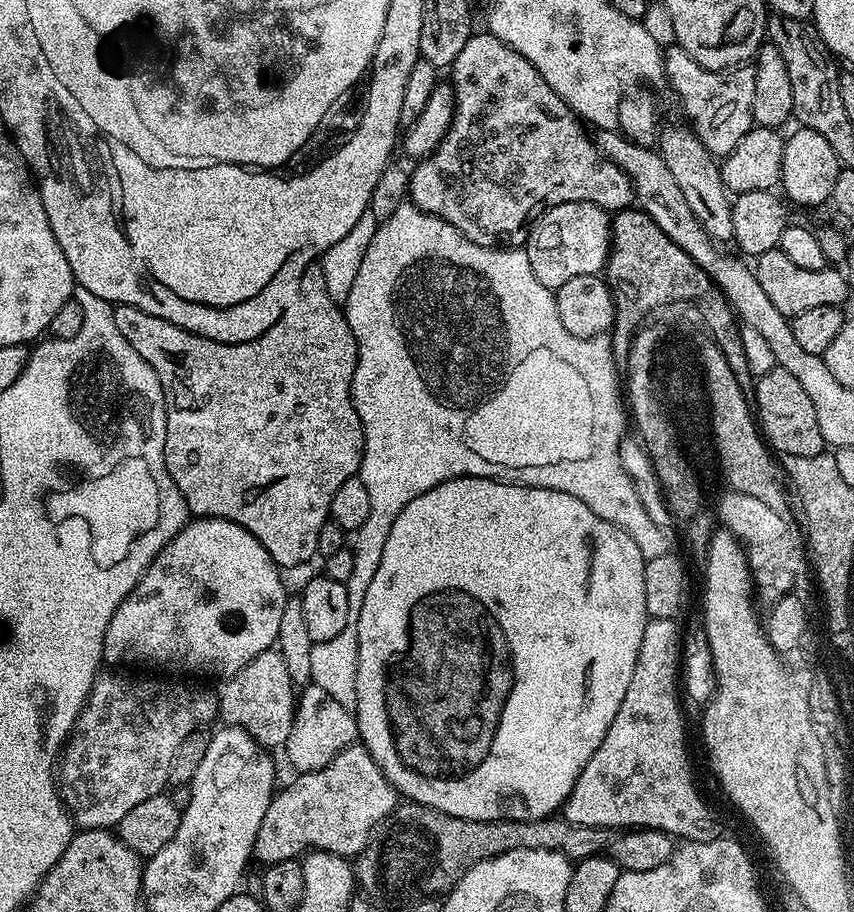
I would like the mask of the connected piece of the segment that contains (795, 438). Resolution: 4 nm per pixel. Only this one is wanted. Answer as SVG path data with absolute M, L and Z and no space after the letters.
M772 368L770 374L762 374L754 384L754 415L759 431L768 448L781 457L786 454L798 454L798 458L810 458L825 451L822 430L818 430L818 418L814 415L814 406L806 390L794 379L794 374Z

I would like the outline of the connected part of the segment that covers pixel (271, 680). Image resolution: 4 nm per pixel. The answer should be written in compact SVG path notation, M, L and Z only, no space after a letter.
M280 651L258 654L258 658L246 662L238 674L227 677L223 684L224 689L218 692L218 716L225 725L244 728L269 750L286 744L295 721L298 688L292 683L290 670L286 670L286 658L282 658Z

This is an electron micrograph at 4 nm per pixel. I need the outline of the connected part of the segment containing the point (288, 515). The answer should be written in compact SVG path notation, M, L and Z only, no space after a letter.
M319 263L306 266L306 270L300 276L300 286L290 294L290 302L284 308L284 313L278 318L270 330L266 330L258 338L241 344L223 344L217 340L211 340L205 336L199 336L193 332L187 332L185 328L174 326L174 322L166 322L166 318L158 318L154 314L146 314L146 310L138 310L138 306L129 304L117 304L113 307L114 323L118 330L142 358L158 374L158 382L164 391L164 407L168 409L166 414L166 442L164 443L164 461L170 478L178 486L182 498L186 502L189 513L199 518L222 518L250 530L262 546L266 546L266 554L281 569L296 568L299 564L307 562L311 556L317 555L318 530L330 519L328 511L330 502L334 502L334 490L342 486L351 476L360 471L360 460L364 456L364 431L362 422L358 418L356 408L352 404L352 379L356 369L358 350L354 342L354 334L350 330L348 320L344 317L343 307L335 304L326 294L326 278L322 274Z

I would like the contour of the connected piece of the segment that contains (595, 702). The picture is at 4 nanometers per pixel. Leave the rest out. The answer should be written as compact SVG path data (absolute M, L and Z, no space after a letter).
M459 476L426 490L426 494L418 494L418 498L414 498L414 502L410 502L410 506L406 506L398 518L394 518L394 526L390 526L390 538L386 538L386 546L382 550L382 562L378 562L378 571L370 581L370 590L366 590L366 598L362 598L362 610L354 622L358 626L358 702L354 709L358 740L372 755L374 762L378 762L382 774L392 783L397 793L411 803L425 804L454 818L467 820L546 820L559 813L570 790L574 790L578 774L582 774L586 762L590 762L590 754L602 746L602 738L606 738L606 730L610 730L610 722L614 722L614 714L618 714L622 698L626 698L630 677L634 674L634 662L638 662L638 646L642 646L642 630L646 630L650 619L646 610L644 561L642 550L638 550L634 538L630 538L626 530L606 522L606 518L598 518L598 514L594 514L586 502L574 498L574 494L549 488L530 488L527 484L505 482L486 476Z

